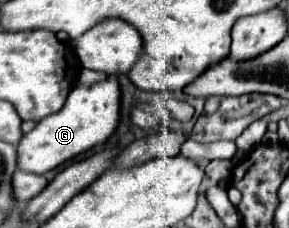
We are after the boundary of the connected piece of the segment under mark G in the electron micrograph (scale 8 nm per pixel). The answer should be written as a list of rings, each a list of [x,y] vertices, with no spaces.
[[[115,75],[93,85],[75,87],[59,113],[41,119],[33,131],[25,133],[17,145],[17,165],[21,171],[43,175],[65,161],[103,145],[119,127],[121,119],[121,87]]]

